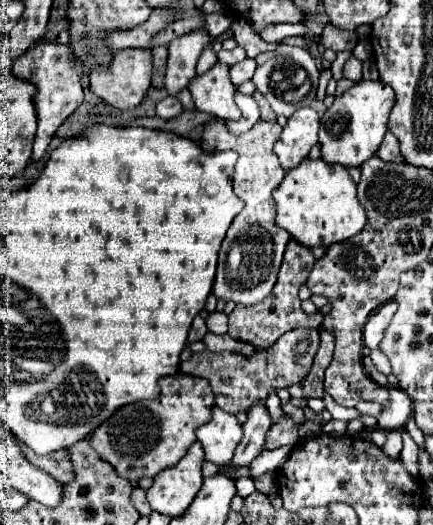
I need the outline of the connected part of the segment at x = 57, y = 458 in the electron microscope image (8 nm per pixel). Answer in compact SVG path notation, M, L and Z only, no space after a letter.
M24 443L20 447L22 447L24 457L32 465L42 469L44 473L50 473L50 477L56 477L56 481L60 481L60 483L72 481L72 463L70 463L68 453L64 449L60 449L58 453L50 453L50 455L36 455L30 449L26 449Z

